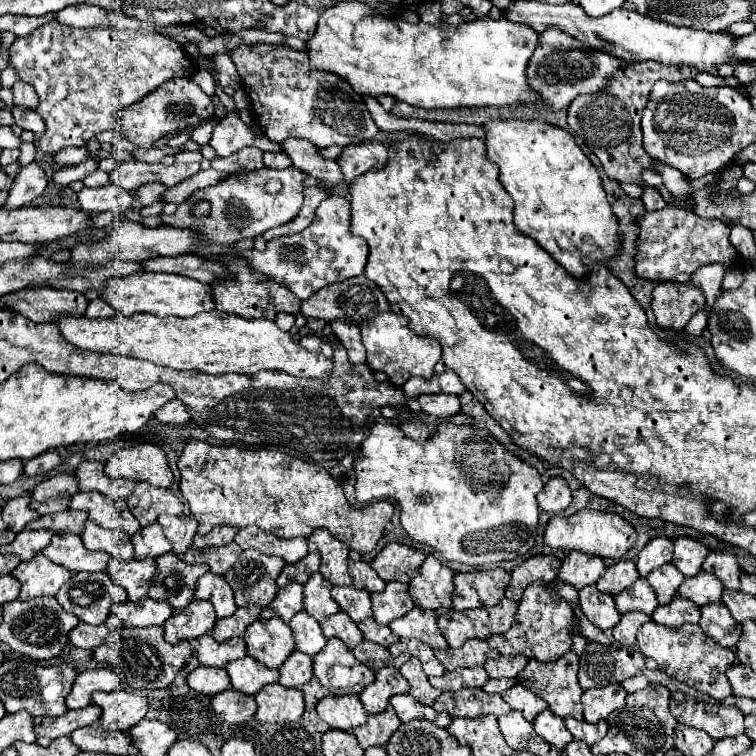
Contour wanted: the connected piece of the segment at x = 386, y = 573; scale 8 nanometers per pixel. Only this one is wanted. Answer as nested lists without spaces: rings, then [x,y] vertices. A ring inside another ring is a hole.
[[[399,542],[387,544],[371,562],[371,568],[385,580],[397,580],[397,582],[411,582],[415,572],[425,560],[425,552],[409,548]]]

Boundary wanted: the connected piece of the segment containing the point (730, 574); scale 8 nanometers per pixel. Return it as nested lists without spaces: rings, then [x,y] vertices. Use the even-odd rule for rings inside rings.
[[[709,552],[709,556],[705,558],[703,570],[705,572],[715,572],[715,576],[723,582],[725,588],[729,590],[741,590],[741,568],[737,564],[737,558],[733,554],[727,552]]]

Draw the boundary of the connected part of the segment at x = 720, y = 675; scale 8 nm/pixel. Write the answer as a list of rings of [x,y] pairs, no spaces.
[[[653,620],[643,624],[637,634],[637,646],[647,656],[653,658],[659,664],[659,670],[663,670],[673,680],[681,680],[695,690],[709,694],[717,700],[723,700],[731,696],[731,686],[725,676],[725,670],[733,664],[735,654],[729,648],[719,646],[711,638],[703,634],[699,624],[685,624],[681,628],[667,628],[661,624],[655,624]]]

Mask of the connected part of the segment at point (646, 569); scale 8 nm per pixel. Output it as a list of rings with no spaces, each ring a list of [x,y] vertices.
[[[659,536],[655,540],[651,540],[637,556],[635,564],[637,564],[637,570],[639,570],[639,576],[641,578],[647,578],[651,570],[671,562],[671,556],[673,556],[673,540],[665,538],[665,536]]]

